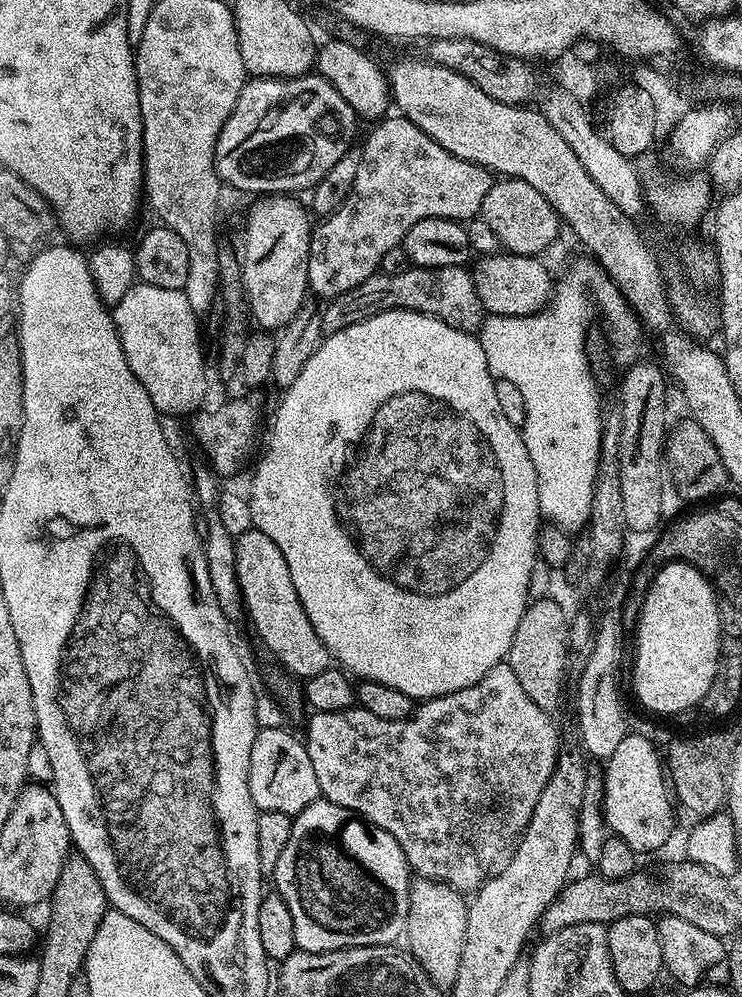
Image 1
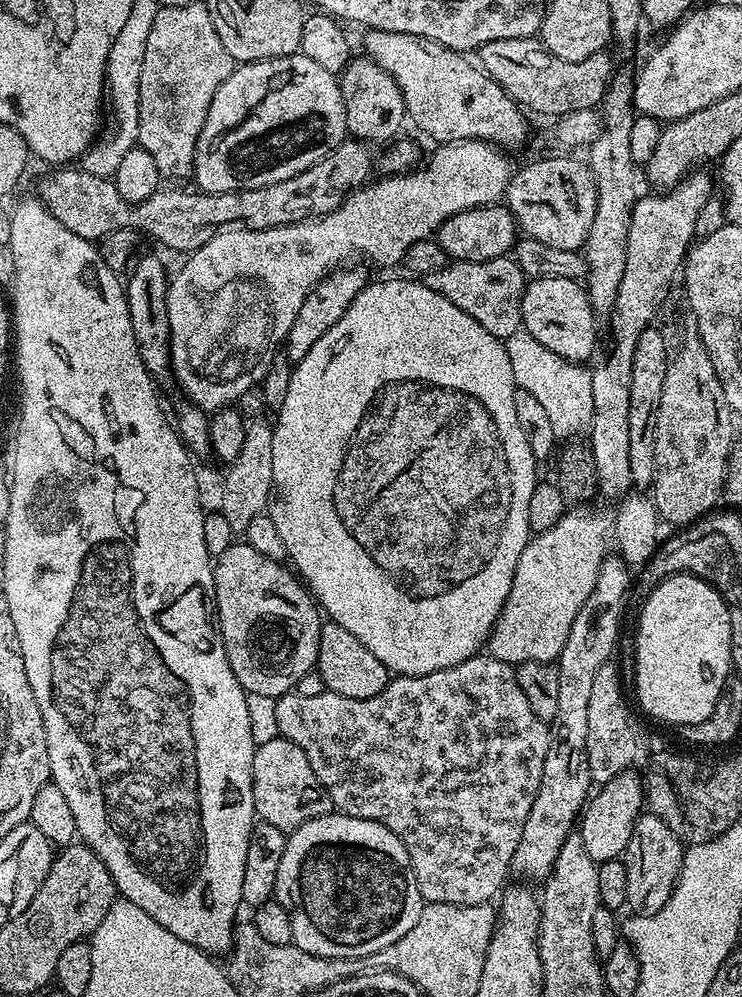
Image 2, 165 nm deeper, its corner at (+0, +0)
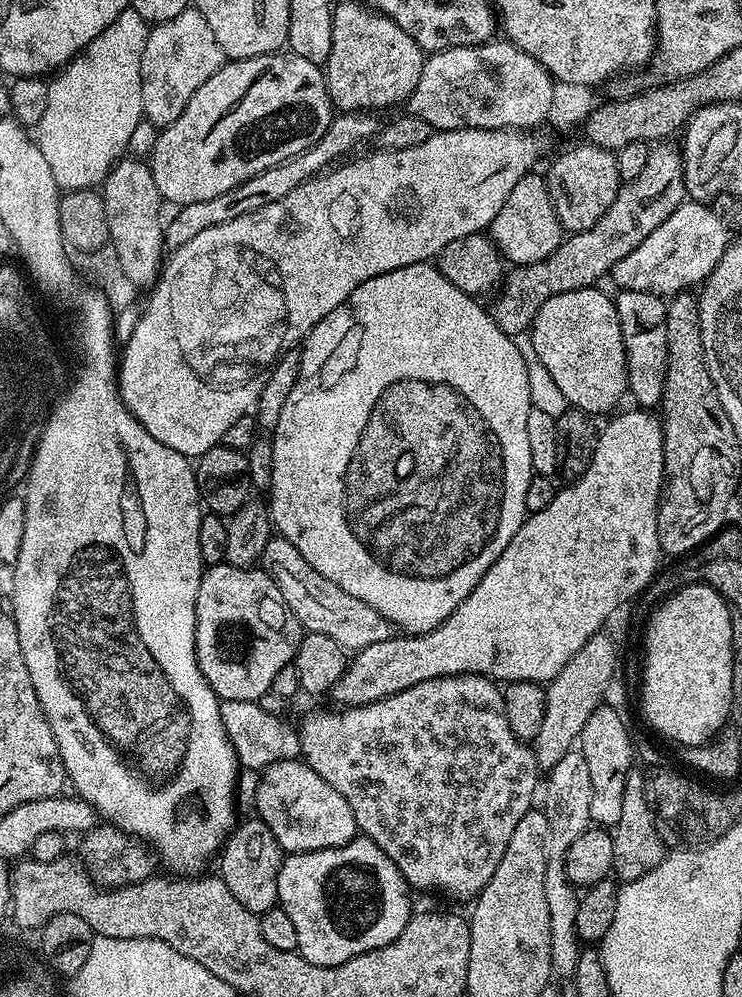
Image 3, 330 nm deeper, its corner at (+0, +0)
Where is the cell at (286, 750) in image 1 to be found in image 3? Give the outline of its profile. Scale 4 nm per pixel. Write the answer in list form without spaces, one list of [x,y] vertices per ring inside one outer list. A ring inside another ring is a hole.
[[[303,759],[276,761],[263,769],[258,777],[255,815],[270,826],[270,834],[278,838],[278,846],[285,853],[333,848],[356,839],[358,829],[354,810],[350,810],[346,798],[342,798],[330,782],[318,778]]]

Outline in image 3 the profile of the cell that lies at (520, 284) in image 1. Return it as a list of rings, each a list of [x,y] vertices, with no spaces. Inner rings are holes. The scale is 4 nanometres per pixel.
[[[593,286],[570,290],[566,294],[554,294],[554,298],[550,298],[550,302],[542,302],[542,306],[538,310],[530,329],[534,354],[538,354],[538,362],[542,362],[542,366],[546,366],[547,372],[554,377],[554,383],[558,386],[558,390],[562,390],[562,394],[566,394],[569,405],[582,409],[593,418],[599,417],[599,412],[610,411],[628,392],[628,367],[626,366],[626,354],[624,353],[624,335],[622,334],[622,326],[618,322],[616,301],[611,295],[607,296],[606,293],[599,292],[600,290],[599,287]]]

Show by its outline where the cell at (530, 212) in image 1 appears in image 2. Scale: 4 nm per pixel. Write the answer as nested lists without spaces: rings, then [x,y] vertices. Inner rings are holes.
[[[572,154],[560,155],[564,156],[548,156],[525,168],[517,167],[508,183],[506,206],[523,235],[546,242],[546,246],[554,246],[554,250],[574,252],[583,249],[590,234],[596,209],[596,187],[592,171],[583,159],[575,160]]]

